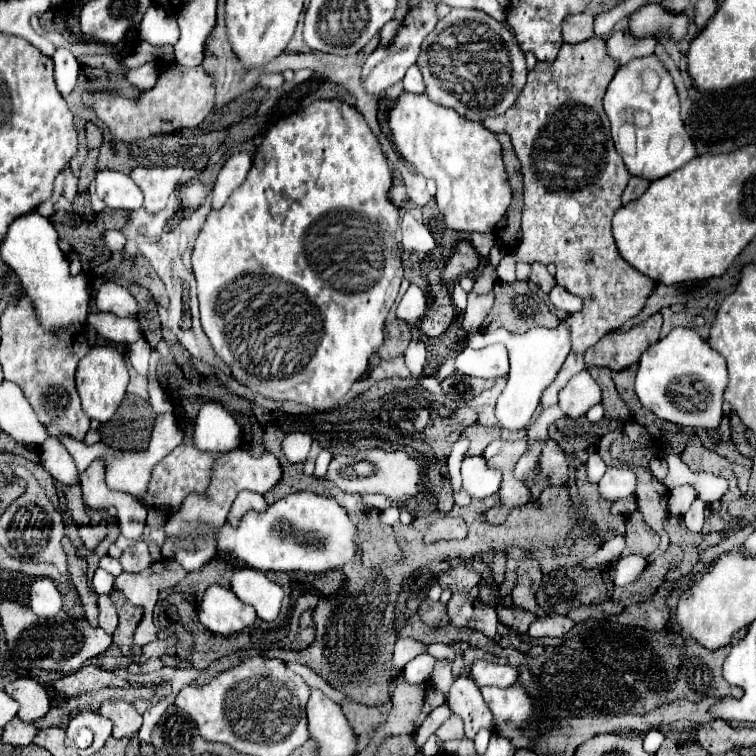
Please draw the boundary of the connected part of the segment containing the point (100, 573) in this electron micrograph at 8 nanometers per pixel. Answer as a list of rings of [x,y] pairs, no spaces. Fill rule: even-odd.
[[[98,568],[98,570],[94,572],[92,586],[94,586],[94,590],[96,590],[96,592],[108,594],[108,592],[112,592],[112,580],[114,580],[114,576],[112,576],[112,574],[108,574],[106,570]]]

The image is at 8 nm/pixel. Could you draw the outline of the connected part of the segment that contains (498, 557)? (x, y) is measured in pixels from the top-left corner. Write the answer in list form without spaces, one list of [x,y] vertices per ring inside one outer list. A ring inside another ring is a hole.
[[[486,552],[480,558],[492,568],[494,584],[502,584],[502,580],[504,580],[504,568],[506,568],[506,554],[504,552]]]

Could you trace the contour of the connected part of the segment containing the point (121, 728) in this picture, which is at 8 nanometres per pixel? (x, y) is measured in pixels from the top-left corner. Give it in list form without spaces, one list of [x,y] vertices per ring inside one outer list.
[[[104,702],[98,712],[100,716],[108,716],[108,720],[112,720],[114,738],[130,738],[142,726],[142,716],[128,702]]]

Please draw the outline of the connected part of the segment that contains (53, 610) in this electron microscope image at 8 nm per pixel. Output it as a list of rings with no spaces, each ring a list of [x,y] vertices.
[[[38,578],[30,588],[30,608],[38,616],[56,616],[62,610],[62,598],[56,584],[48,578]]]

